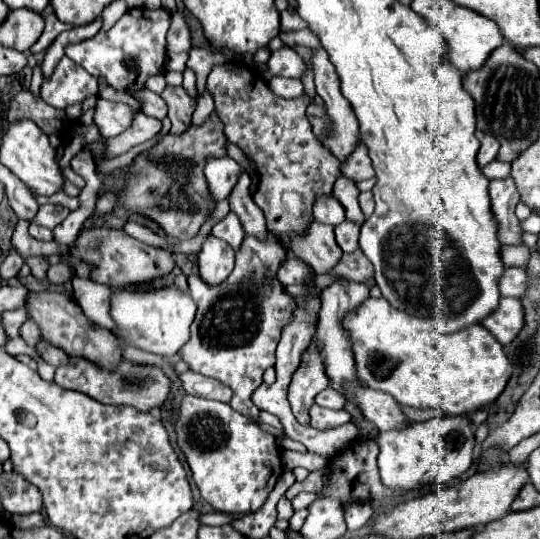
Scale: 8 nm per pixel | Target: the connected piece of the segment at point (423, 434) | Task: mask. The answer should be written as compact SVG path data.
M469 413L465 417L435 417L423 423L409 421L405 429L379 433L377 445L381 449L377 461L383 483L391 489L409 491L463 475L473 463L475 427Z

